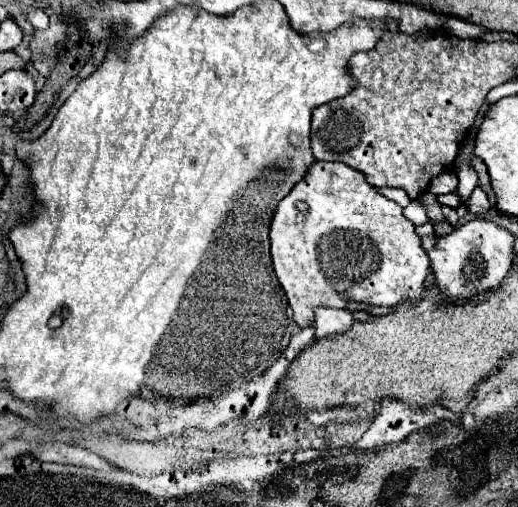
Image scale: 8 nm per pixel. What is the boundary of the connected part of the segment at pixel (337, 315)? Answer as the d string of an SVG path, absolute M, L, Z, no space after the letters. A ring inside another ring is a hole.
M319 308L315 310L315 336L317 338L331 338L351 330L353 316L349 310L333 310L333 308Z

